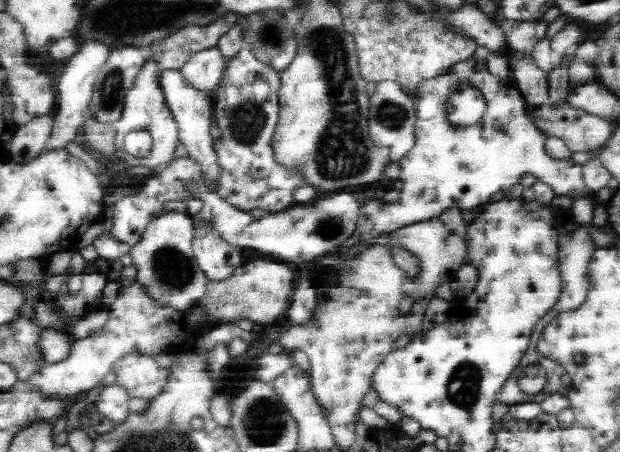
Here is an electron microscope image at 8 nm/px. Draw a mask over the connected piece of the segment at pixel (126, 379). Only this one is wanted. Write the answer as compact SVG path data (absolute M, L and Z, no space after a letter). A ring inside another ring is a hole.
M142 350L121 354L111 362L109 372L115 374L115 382L133 398L155 398L167 378L167 369L161 368L151 354Z

